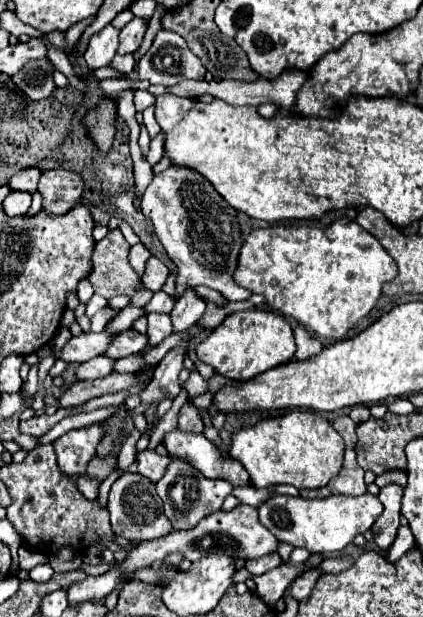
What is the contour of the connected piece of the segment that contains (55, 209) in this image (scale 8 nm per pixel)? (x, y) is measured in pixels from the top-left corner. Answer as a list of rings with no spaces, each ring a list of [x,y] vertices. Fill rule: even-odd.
[[[50,169],[42,173],[38,191],[44,195],[42,209],[48,215],[64,215],[74,203],[82,199],[84,183],[74,171]]]

